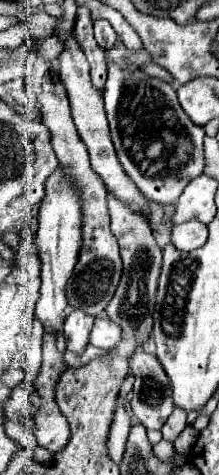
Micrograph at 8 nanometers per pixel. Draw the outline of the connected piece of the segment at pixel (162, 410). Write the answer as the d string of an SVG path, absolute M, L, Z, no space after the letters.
M143 348L131 358L131 372L135 378L131 398L133 414L147 430L159 430L173 412L169 378L157 358L143 352Z

